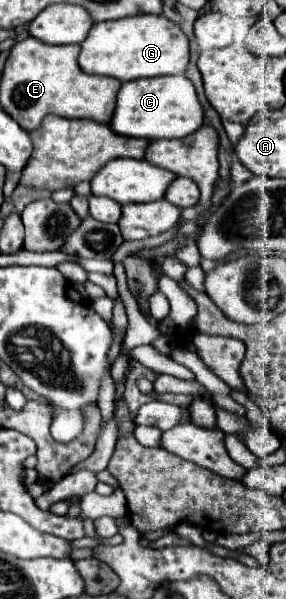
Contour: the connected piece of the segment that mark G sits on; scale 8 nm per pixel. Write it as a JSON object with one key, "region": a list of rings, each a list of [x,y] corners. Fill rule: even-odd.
{"region":[[[142,16],[122,18],[110,22],[98,22],[90,28],[86,40],[80,44],[78,64],[86,74],[100,74],[118,78],[120,82],[182,74],[188,66],[188,38],[164,16]]]}

